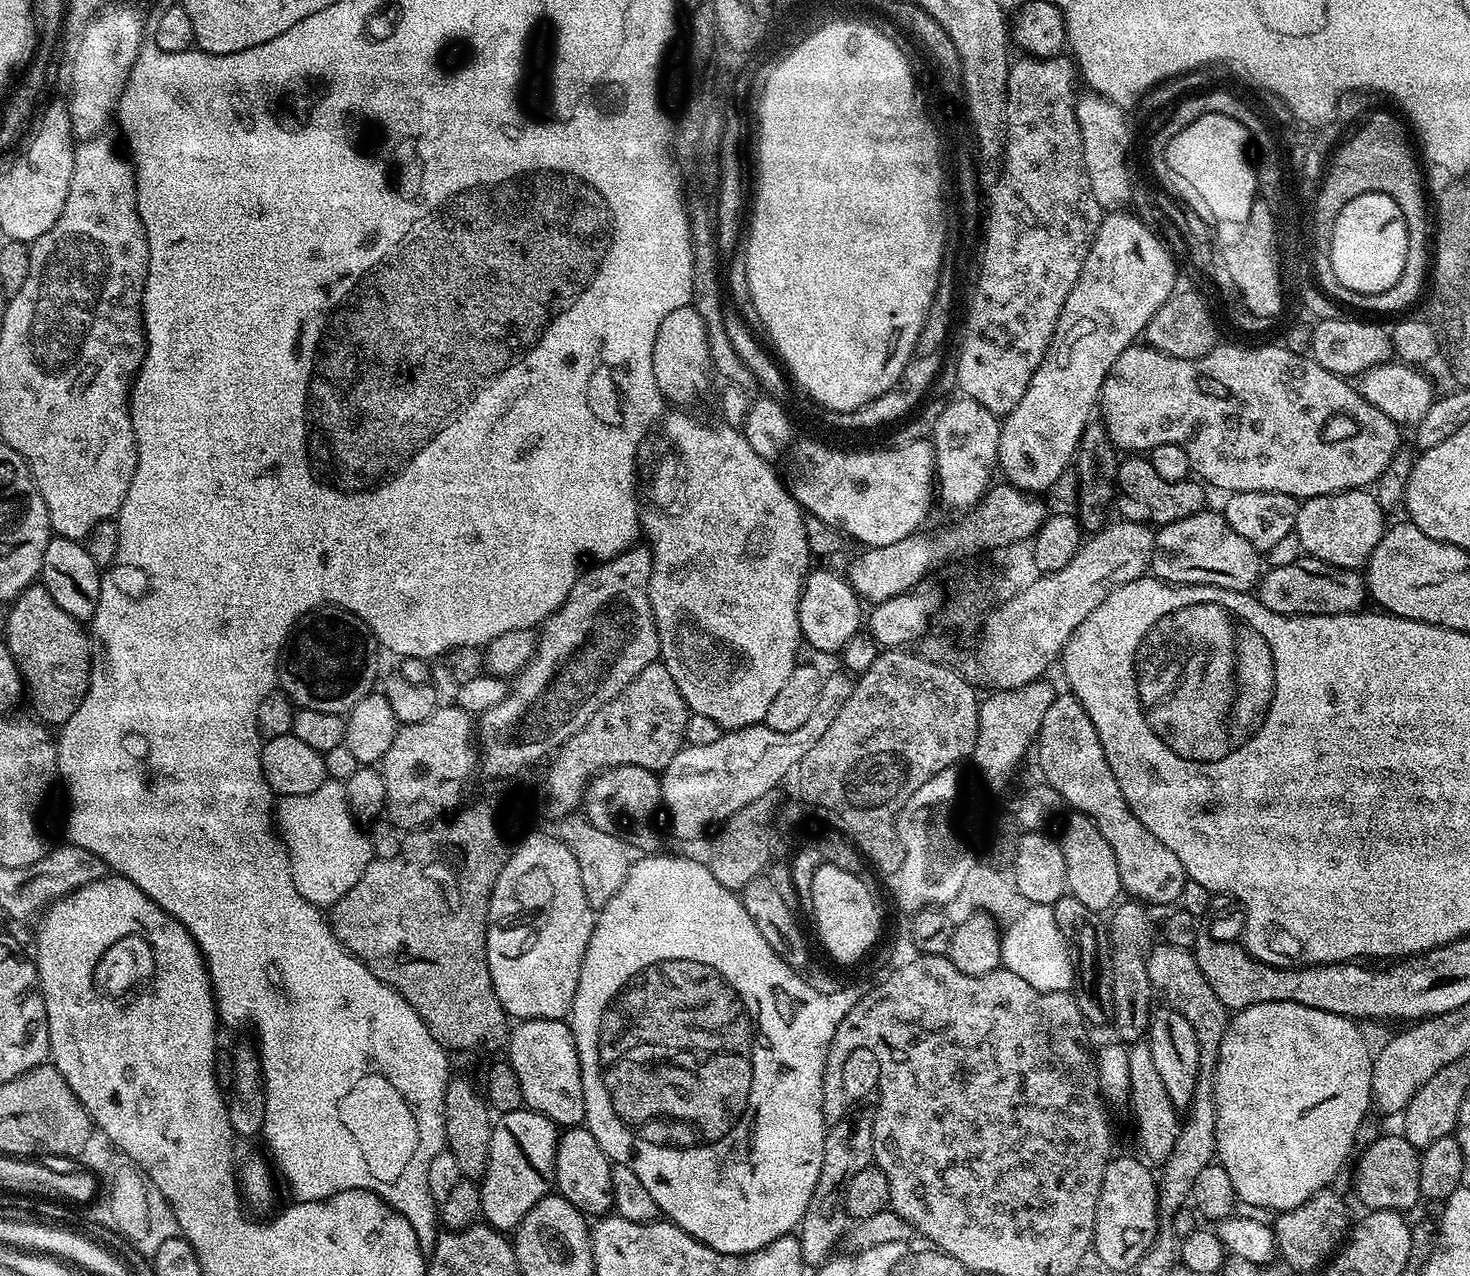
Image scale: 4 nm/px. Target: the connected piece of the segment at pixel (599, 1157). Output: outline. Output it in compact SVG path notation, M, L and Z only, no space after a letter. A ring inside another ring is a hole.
M568 1126L559 1133L556 1141L556 1183L555 1191L565 1196L579 1212L588 1218L599 1218L613 1211L612 1203L613 1163L598 1146L598 1138L590 1134L587 1126Z

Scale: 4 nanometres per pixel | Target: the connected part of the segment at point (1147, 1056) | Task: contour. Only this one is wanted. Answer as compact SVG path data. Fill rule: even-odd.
M1137 1042L1128 1048L1128 1065L1130 1086L1126 1100L1127 1103L1132 1103L1132 1116L1136 1119L1136 1140L1140 1143L1138 1152L1149 1165L1160 1166L1174 1148L1178 1131L1178 1109L1170 1102L1170 1094L1166 1094L1166 1085L1158 1075L1147 1042Z

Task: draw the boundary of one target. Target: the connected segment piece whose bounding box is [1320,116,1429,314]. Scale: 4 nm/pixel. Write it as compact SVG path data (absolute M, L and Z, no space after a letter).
M1376 116L1372 124L1353 131L1351 135L1336 148L1327 165L1327 172L1321 182L1321 189L1326 195L1320 196L1320 201L1334 200L1334 212L1340 212L1338 206L1346 206L1346 202L1358 198L1358 194L1385 190L1385 194L1392 196L1398 211L1403 214L1404 230L1408 233L1408 249L1402 278L1398 278L1398 282L1394 282L1388 292L1380 292L1377 296L1361 296L1359 292L1355 292L1350 306L1359 313L1369 307L1404 314L1416 299L1425 295L1426 290L1420 286L1420 277L1427 277L1429 273L1429 268L1424 264L1424 208L1421 207L1417 181L1422 172L1416 167L1413 145L1400 135L1400 129L1388 116Z

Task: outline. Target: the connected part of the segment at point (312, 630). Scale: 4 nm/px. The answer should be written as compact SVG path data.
M321 606L314 612L308 612L300 623L296 625L288 642L284 646L284 651L280 658L280 666L278 669L278 684L282 691L292 699L296 708L309 708L310 710L322 710L326 714L347 714L352 711L352 707L358 702L362 702L362 698L366 698L368 692L373 691L377 687L376 671L380 668L380 656L376 637L372 635L372 631L366 626L366 622L362 622L362 618L358 618L353 612L347 612L345 608L335 606Z

